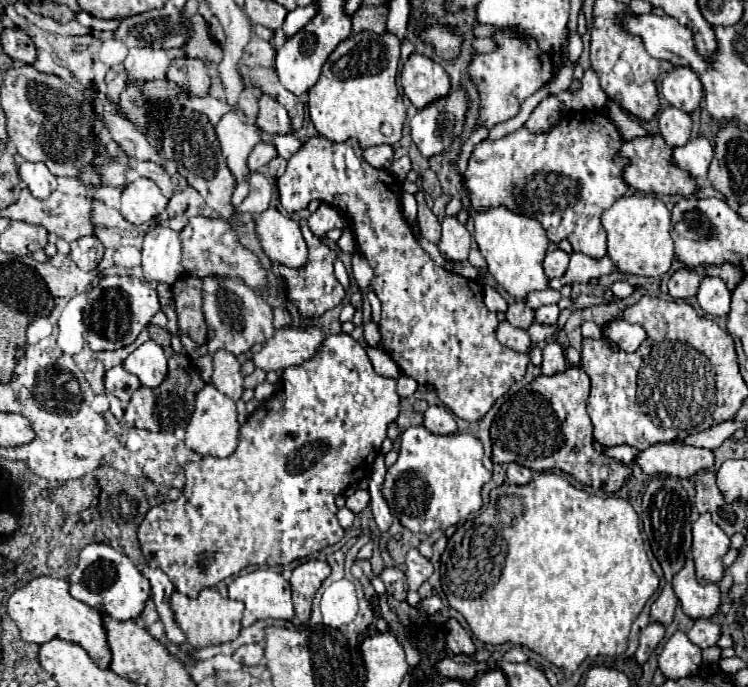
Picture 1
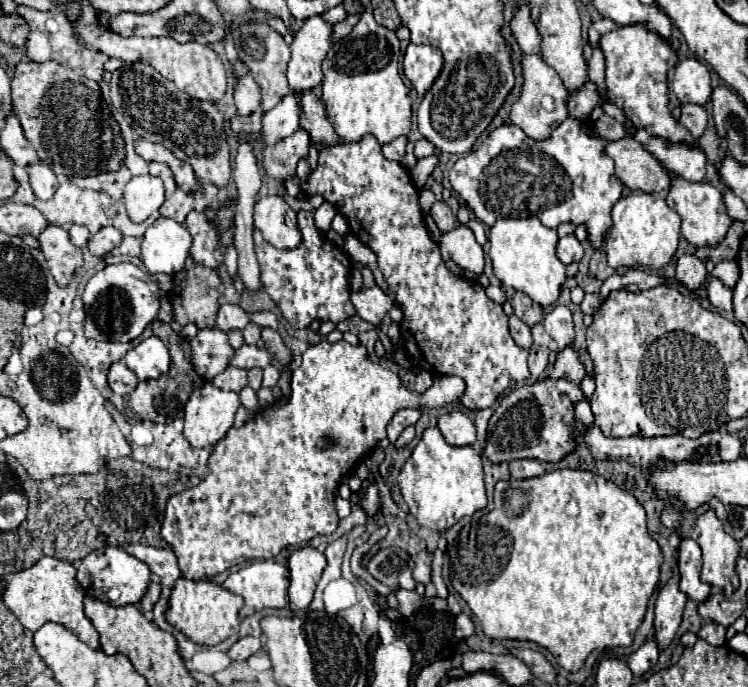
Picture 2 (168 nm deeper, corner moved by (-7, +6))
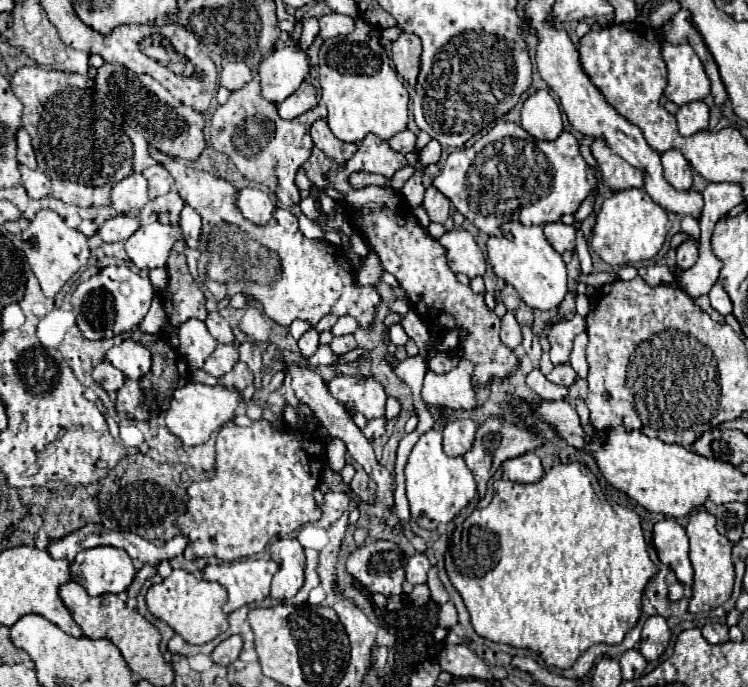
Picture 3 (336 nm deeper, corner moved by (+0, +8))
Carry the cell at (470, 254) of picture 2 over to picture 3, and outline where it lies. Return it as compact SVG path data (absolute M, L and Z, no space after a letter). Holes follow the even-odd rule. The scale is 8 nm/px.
M454 229L444 233L438 241L444 247L448 267L454 273L464 273L468 277L484 275L486 261L472 233L468 233L466 229Z

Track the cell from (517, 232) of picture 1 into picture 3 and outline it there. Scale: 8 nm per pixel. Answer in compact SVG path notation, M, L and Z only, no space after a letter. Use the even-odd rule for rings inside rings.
M508 221L500 227L502 235L488 237L488 259L496 277L510 283L522 301L532 309L556 309L566 295L566 265L548 243L542 227L526 227L520 221Z

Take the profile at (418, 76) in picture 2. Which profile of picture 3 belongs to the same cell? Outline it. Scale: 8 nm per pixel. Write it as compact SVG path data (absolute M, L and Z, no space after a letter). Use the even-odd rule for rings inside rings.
M402 33L398 37L398 41L392 43L394 67L396 67L398 75L410 87L416 85L416 79L418 79L418 73L420 73L420 53L422 53L422 45L420 45L420 39L416 35Z

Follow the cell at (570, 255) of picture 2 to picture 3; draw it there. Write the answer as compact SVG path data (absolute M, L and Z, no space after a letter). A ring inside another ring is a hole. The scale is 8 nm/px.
M562 221L548 223L548 225L544 225L544 235L546 235L548 243L558 253L576 249L576 229L574 229L574 225L564 225Z

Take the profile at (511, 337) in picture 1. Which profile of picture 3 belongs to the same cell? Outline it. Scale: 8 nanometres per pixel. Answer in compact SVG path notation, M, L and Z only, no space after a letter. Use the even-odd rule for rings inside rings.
M508 311L504 317L502 317L502 329L500 329L500 339L506 347L510 349L516 349L522 341L522 329L516 321L516 317Z

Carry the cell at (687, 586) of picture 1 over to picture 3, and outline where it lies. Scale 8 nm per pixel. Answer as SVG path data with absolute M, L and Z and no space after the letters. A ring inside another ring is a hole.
M664 519L654 525L654 547L662 563L668 563L676 579L692 585L692 563L688 559L688 535L674 519Z

